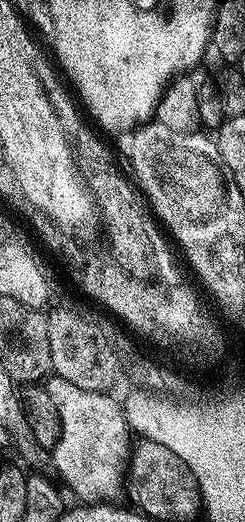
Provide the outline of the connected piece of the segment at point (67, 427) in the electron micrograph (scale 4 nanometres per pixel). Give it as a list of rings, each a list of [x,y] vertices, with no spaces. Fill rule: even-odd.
[[[50,377],[45,380],[45,389],[49,395],[54,396],[62,432],[60,441],[52,448],[54,455],[54,467],[58,470],[63,481],[79,495],[79,500],[93,505],[99,501],[114,501],[122,491],[122,482],[125,484],[128,479],[128,464],[132,456],[132,432],[129,423],[126,422],[126,413],[121,402],[113,399],[113,394],[101,391],[89,391],[72,385],[72,381],[64,381],[57,377]]]

